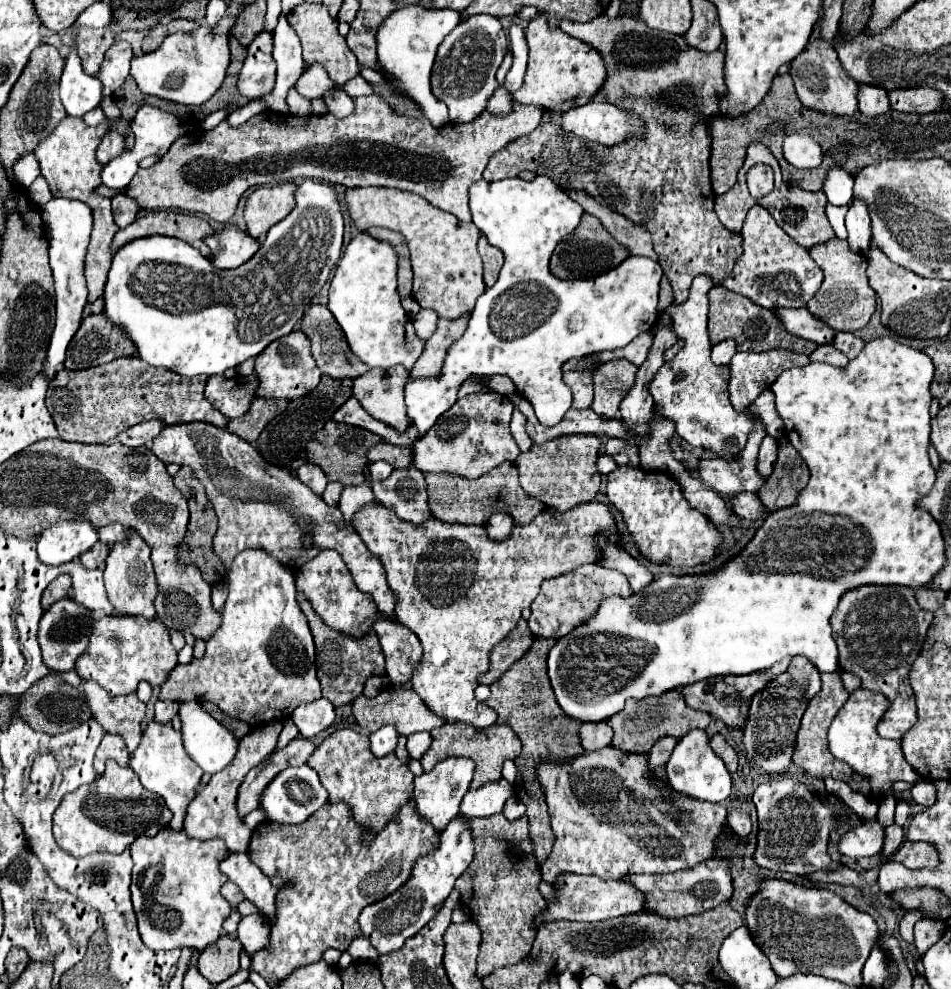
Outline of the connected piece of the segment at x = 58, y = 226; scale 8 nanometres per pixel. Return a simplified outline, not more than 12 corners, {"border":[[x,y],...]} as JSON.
{"border":[[75,199],[43,205],[57,323],[45,373],[61,369],[87,287],[83,263],[93,209]]}

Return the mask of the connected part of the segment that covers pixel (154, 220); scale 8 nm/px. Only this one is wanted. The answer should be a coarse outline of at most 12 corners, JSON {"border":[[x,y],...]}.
{"border":[[147,211],[113,237],[113,253],[149,235],[177,237],[201,255],[213,227],[193,215]]}

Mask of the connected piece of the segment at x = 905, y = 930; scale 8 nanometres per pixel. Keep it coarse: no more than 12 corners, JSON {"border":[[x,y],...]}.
{"border":[[907,911],[899,923],[901,937],[913,941],[913,925],[923,915]]}

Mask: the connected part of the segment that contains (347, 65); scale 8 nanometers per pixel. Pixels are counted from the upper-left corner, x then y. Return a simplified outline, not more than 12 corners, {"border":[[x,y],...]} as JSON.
{"border":[[303,3],[287,21],[305,65],[343,89],[359,63],[325,5]]}

